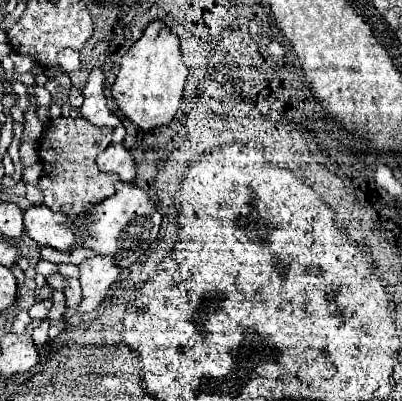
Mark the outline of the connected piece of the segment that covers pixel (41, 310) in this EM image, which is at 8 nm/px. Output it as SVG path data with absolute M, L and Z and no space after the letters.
M42 300L42 302L38 302L38 304L34 304L32 308L30 308L30 318L32 320L44 320L46 316L48 316L48 312L50 312L50 308L52 308L52 300Z

